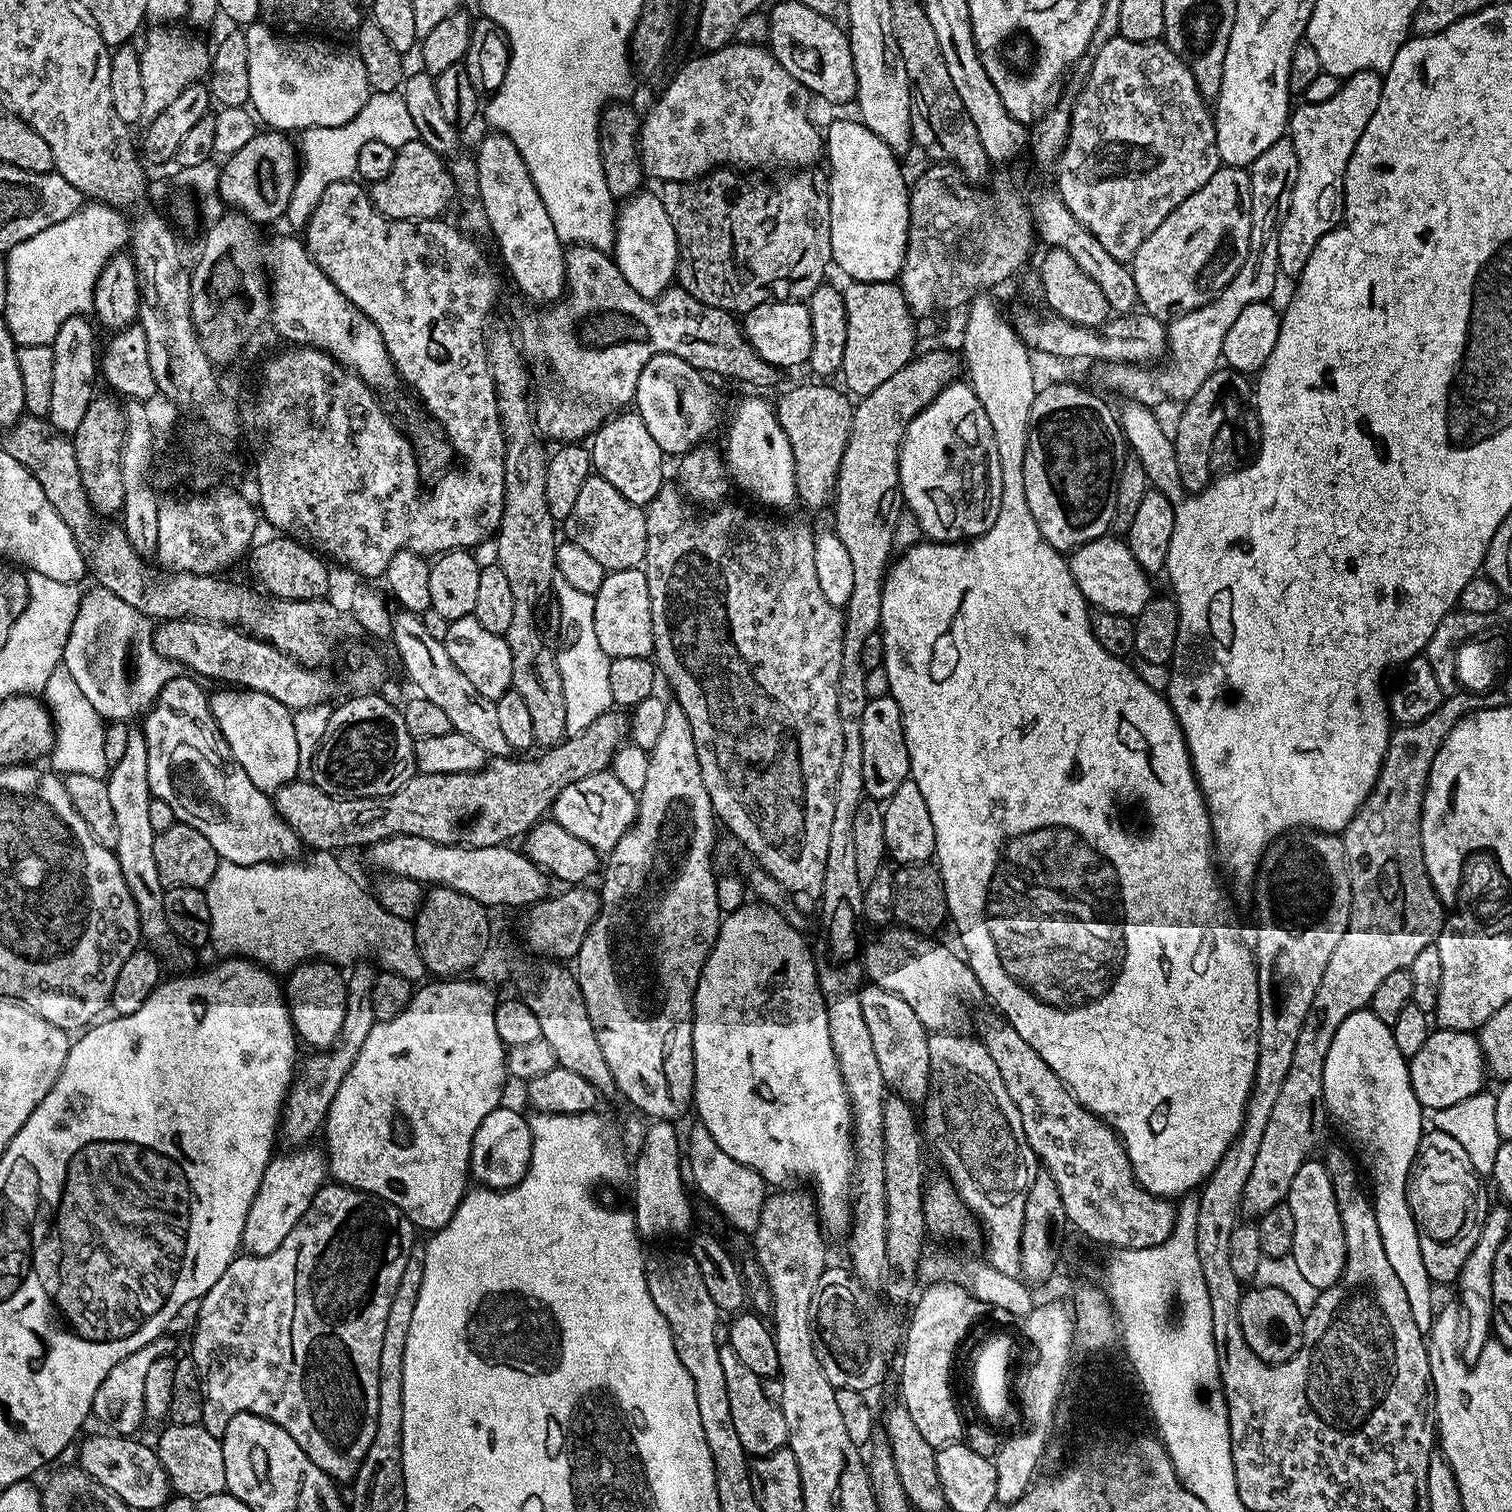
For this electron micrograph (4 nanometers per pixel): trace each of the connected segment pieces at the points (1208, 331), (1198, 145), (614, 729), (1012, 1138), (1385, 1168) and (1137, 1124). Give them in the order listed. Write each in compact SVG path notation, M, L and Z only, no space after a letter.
M1291 139L1274 142L1250 165L1248 177L1252 183L1252 221L1250 222L1250 246L1238 274L1206 306L1190 310L1175 317L1167 325L1166 359L1159 366L1105 363L1104 384L1116 392L1128 396L1129 401L1145 406L1160 404L1163 400L1189 400L1198 394L1198 386L1210 378L1222 364L1222 342L1226 330L1254 302L1268 302L1273 298L1276 280L1280 276L1278 266L1278 234L1284 213L1292 201L1292 191L1298 178L1298 154Z
M1119 34L1111 36L1109 40L1103 41L1099 46L1101 48L1097 50L1096 57L1093 58L1092 65L1088 68L1088 77L1085 78L1084 85L1081 86L1080 93L1076 96L1076 105L1073 103L1070 108L1072 121L1068 127L1068 140L1060 152L1060 159L1054 168L1057 184L1055 187L1058 189L1059 196L1064 200L1064 205L1070 210L1070 214L1074 214L1074 218L1095 238L1098 246L1102 246L1102 250L1106 250L1106 254L1110 254L1110 258L1128 262L1138 250L1138 246L1142 246L1145 238L1154 230L1158 230L1160 223L1183 200L1190 198L1190 194L1194 194L1202 186L1206 186L1206 182L1210 182L1210 178L1214 178L1214 174L1222 166L1222 161L1216 145L1213 113L1204 97L1201 96L1190 70L1174 54L1174 50L1170 50L1168 45L1160 40L1130 42Z
M623 711L603 712L586 730L568 736L554 748L541 751L537 760L512 760L508 756L489 759L476 772L462 774L426 774L420 772L398 790L385 796L331 796L317 784L297 778L274 793L276 812L298 834L301 845L317 852L335 853L336 848L360 848L389 840L395 836L426 838L435 844L453 844L459 848L504 846L512 839L523 837L534 825L545 819L556 795L566 785L590 778L590 774L609 771L614 754L629 739L630 720Z
M940 1030L929 1035L928 1045L930 1046L930 1086L928 1087L928 1120L932 1123L932 1136L936 1139L936 1148L944 1155L944 1160L948 1163L950 1179L956 1185L957 1192L965 1204L972 1209L977 1221L982 1225L982 1236L988 1240L988 1260L987 1263L994 1270L998 1270L1007 1276L1020 1276L1020 1259L1022 1258L1022 1226L1024 1225L1024 1215L1026 1214L1026 1194L1030 1194L1030 1182L1034 1182L1038 1171L1038 1161L1030 1142L1026 1142L1026 1130L1022 1130L1022 1114L1018 1114L1018 1106L1014 1106L1014 1101L1010 1098L1010 1090L1002 1082L1002 1074L998 1074L998 1066L994 1066L994 1058L986 1050L986 1046L980 1043L979 1039L970 1040L966 1036L955 1036L957 1033L952 1030Z
M1370 1010L1350 1014L1350 1018L1338 1026L1334 1042L1330 1042L1324 1071L1324 1106L1327 1115L1331 1119L1333 1116L1348 1131L1349 1138L1356 1143L1358 1156L1360 1151L1359 1159L1362 1164L1364 1159L1368 1167L1368 1176L1372 1179L1370 1199L1374 1218L1378 1218L1378 1234L1382 1234L1386 1259L1406 1290L1414 1326L1418 1326L1422 1334L1427 1334L1434 1321L1434 1281L1422 1262L1418 1230L1407 1202L1408 1175L1420 1137L1426 1131L1426 1112L1414 1094L1408 1060L1398 1050L1391 1027Z
M1016 466L1016 468L1008 468L1008 467L1005 467L1005 468L1004 468L1004 469L1003 469L1003 471L1001 471L1001 474L1000 474L1000 481L1002 481L1002 483L1003 483L1003 484L1004 484L1004 485L1003 485L1003 486L1002 486L1002 494L1001 494L1001 495L1000 495L1000 517L998 517L998 518L997 518L997 520L996 520L996 521L995 521L995 522L994 522L994 526L990 526L990 530L989 530L989 531L988 531L988 532L986 532L986 533L984 533L984 535L983 535L983 536L974 536L974 537L972 537L972 539L971 539L971 540L969 540L969 541L967 541L967 542L921 542L921 543L918 543L918 544L915 544L915 545L914 545L914 547L912 547L912 548L911 548L911 549L910 549L910 550L906 550L906 551L905 551L905 552L904 552L904 553L903 553L903 554L902 554L902 555L901 555L901 556L900 556L900 557L899 557L899 559L900 559L900 561L898 561L898 562L897 562L897 564L896 564L896 561L895 561L895 563L893 563L893 564L892 564L892 565L891 565L891 567L889 567L889 568L888 568L888 569L887 569L887 572L886 572L886 575L885 575L885 578L884 578L884 585L883 585L883 586L882 586L882 612L881 612L881 614L880 614L880 626L879 626L879 629L878 629L878 631L879 631L879 634L880 634L880 637L881 637L881 638L882 638L882 646L883 646L883 647L884 647L884 663L883 663L883 665L882 665L882 667L883 667L883 668L884 668L884 670L885 670L885 672L886 672L886 678L888 678L888 679L889 679L889 688L888 688L888 693L887 693L887 695L889 695L889 696L892 696L892 697L893 697L893 698L894 698L894 702L898 702L898 706L899 706L899 707L900 707L900 709L901 709L901 710L902 710L902 722L903 722L903 723L904 723L904 733L905 733L905 734L906 734L906 750L907 750L907 751L908 751L908 757L909 757L909 758L910 758L910 779L911 779L911 780L912 780L912 781L914 781L914 783L916 783L916 785L917 785L917 786L918 786L918 790L922 790L922 798L926 798L926 810L930 810L930 822L934 822L934 838L935 838L935 839L936 839L936 855L935 855L935 857L934 857L934 860L935 860L935 863L936 863L936 864L937 864L937 865L938 865L938 867L939 867L939 869L940 869L940 877L941 877L941 878L942 878L942 882L943 882L943 883L944 883L944 889L945 889L945 890L946 890L946 902L947 902L947 903L948 903L948 914L949 914L949 917L950 917L950 920L951 920L951 923L953 923L953 922L954 922L954 923L956 923L956 932L957 932L957 934L958 934L958 935L960 935L960 944L961 944L961 946L962 946L962 947L964 947L964 952L965 952L965 953L964 953L964 952L963 952L963 955L964 955L964 956L965 956L965 957L966 957L966 963L967 963L967 964L968 964L968 965L970 965L970 967L972 967L972 969L973 969L973 970L974 970L974 974L975 974L975 975L976 975L976 977L977 977L977 978L978 978L978 982L979 982L979 983L980 983L980 989L981 989L981 991L982 991L982 992L983 992L983 995L984 995L984 996L985 996L985 997L987 997L987 996L989 996L989 998L990 998L990 999L992 999L992 1000L993 1000L993 1002L994 1002L994 1003L996 1003L996 1008L995 1008L995 1011L996 1011L996 1012L997 1012L997 1013L999 1013L999 1015L1001 1015L1001 1016L1003 1016L1003 1017L1004 1017L1004 1019L1005 1019L1005 1020L1007 1020L1007 1021L1008 1021L1008 1024L1009 1024L1009 1025L1010 1025L1010 1026L1014 1026L1014 1030L1018 1030L1018 1034L1022 1034L1022 1039L1023 1039L1023 1040L1025 1040L1025 1041L1026 1041L1026 1042L1027 1042L1027 1043L1028 1043L1028 1044L1029 1044L1029 1045L1030 1045L1030 1047L1032 1047L1032 1048L1033 1048L1033 1050L1034 1050L1034 1051L1035 1051L1035 1052L1037 1052L1037 1054L1039 1054L1039 1056L1040 1056L1040 1057L1041 1057L1041 1058L1042 1058L1042 1062L1046 1062L1046 1066L1050 1066L1050 1070L1054 1070L1054 1074L1058 1074L1058 1078L1059 1078L1059 1079L1060 1079L1060 1081L1062 1081L1062 1083L1063 1083L1063 1084L1064 1084L1064 1085L1065 1085L1065 1086L1067 1086L1067 1088L1068 1088L1068 1090L1069 1090L1069 1092L1071 1092L1071 1094L1072 1094L1072 1096L1073 1096L1073 1098L1074 1098L1074 1099L1075 1099L1075 1100L1077 1100L1077 1102L1078 1102L1078 1103L1080 1103L1080 1105L1081 1105L1081 1106L1082 1106L1082 1107L1083 1107L1083 1108L1085 1108L1085 1110L1087 1110L1087 1112L1092 1112L1092 1113L1094 1113L1094 1115L1095 1115L1095 1116L1096 1116L1096 1117L1097 1117L1097 1118L1098 1118L1098 1119L1100 1119L1100 1120L1102 1120L1102 1121L1104 1121L1104 1123L1105 1123L1105 1124L1109 1124L1109 1125L1110 1125L1110 1127L1112 1127L1112 1128L1113 1128L1113 1130L1115 1130L1115 1131L1116 1131L1116 1134L1117 1134L1117 1136L1119 1136L1119 1137L1120 1137L1120 1139L1121 1139L1121 1140L1123 1140L1123 1141L1124 1141L1124 1149L1125 1149L1125 1150L1126 1150L1126 1154L1127 1154L1127 1155L1128 1155L1128 1160L1129 1160L1129 1161L1130 1161L1130 1163L1131 1163L1131 1164L1132 1164L1132 1173L1133 1173L1133 1174L1135 1174L1135 1176L1136 1176L1136 1181L1137 1181L1137 1182L1138 1182L1138 1183L1139 1183L1139 1184L1140 1184L1140 1186L1141 1186L1141 1188L1145 1188L1145 1189L1146 1189L1146 1190L1147 1190L1147 1192L1148 1192L1148 1193L1149 1193L1149 1194L1151 1194L1151 1195L1152 1195L1152 1196L1159 1196L1159 1197L1161 1197L1161 1198L1179 1198L1179 1197L1182 1197L1182 1196L1187 1196L1187 1195L1189 1195L1189 1193L1191 1193L1191 1192L1192 1192L1192 1191L1193 1191L1193 1190L1196 1190L1196 1189L1199 1189L1199 1188L1200 1188L1200 1187L1201 1187L1201 1185L1203 1185L1203 1183L1204 1183L1204 1181L1205 1181L1205 1180L1207 1180L1207 1179L1208 1179L1208 1176L1209 1176L1209 1174L1210 1174L1210 1173L1211 1173L1211 1172L1213 1172L1213 1171L1214 1171L1214 1170L1215 1170L1215 1169L1216 1169L1216 1167L1217 1167L1217 1166L1218 1166L1218 1162L1222 1162L1222 1154L1226 1154L1226 1150L1227 1150L1227 1149L1228 1149L1228 1147L1229 1147L1229 1146L1231 1146L1231 1144L1232 1144L1232 1143L1233 1143L1233 1142L1235 1142L1235 1141L1236 1141L1236 1136L1237 1136L1237 1134L1238 1134L1238 1133L1239 1133L1239 1132L1240 1132L1240 1129L1241 1129L1241 1128L1243 1128L1243 1126L1244 1126L1244 1111L1245 1111L1245 1110L1246 1110L1246 1106L1247 1106L1247 1105L1248 1105L1248 1099L1249 1099L1249 1098L1250 1098L1250 1094L1251 1094L1251 1093L1252 1093L1252 1085L1253 1085L1253 1084L1255 1084L1255 1083L1256 1083L1256 1067L1257 1067L1257 1066L1258 1066L1258 1018L1259 1018L1259 1017L1260 1017L1260 1007L1259 1007L1259 1006L1258 1006L1258 974L1257 974L1257 973L1256 973L1256 958L1255 958L1255 955L1254 955L1254 952L1253 952L1253 949L1252 949L1252 948L1251 948L1251 947L1249 947L1249 945L1248 945L1248 948L1247 948L1247 946L1246 946L1246 945L1244 945L1244 940L1243 940L1243 938L1242 938L1242 937L1240 937L1240 932L1239 932L1239 930L1238 930L1238 929L1236 929L1236 928L1235 928L1235 926L1234 926L1234 925L1232 925L1232 908L1231 908L1231 906L1230 906L1230 905L1228 905L1228 900L1227 900L1227 898L1226 898L1226 897L1224 897L1224 892L1223 892L1223 890L1222 890L1222 889L1220 889L1220 880L1219 880L1219 878L1218 878L1218 877L1216 877L1216 868L1217 868L1217 865L1216 865L1216 864L1215 864L1215 863L1214 863L1214 845L1213 845L1213 842L1212 842L1212 823L1211 823L1211 822L1210 822L1210 818L1209 818L1209 817L1208 817L1208 807L1207 807L1207 806L1206 806L1206 802L1205 802L1205 801L1204 801L1204 796L1203 796L1203 794L1202 794L1202 793L1200 793L1200 787L1199 787L1199 786L1198 786L1198 782L1197 782L1197 781L1196 781L1196 775L1195 775L1195 774L1194 774L1194 770L1193 770L1193 769L1192 769L1192 759L1191 759L1191 758L1190 758L1190 754L1189 754L1189 753L1188 753L1188 747L1187 747L1187 746L1186 746L1186 742L1185 742L1185 741L1184 741L1184 732L1183 732L1183 731L1182 731L1182 729L1180 729L1180 723L1178 723L1178 722L1177 722L1177 720L1176 720L1176 715L1175 715L1175 714L1174 714L1174 710L1173 710L1173 709L1172 709L1172 708L1171 708L1171 707L1170 707L1170 705L1169 705L1169 704L1168 704L1168 701L1167 701L1167 699L1165 699L1165 697L1164 697L1164 696L1163 696L1163 695L1161 695L1161 693L1159 693L1159 692L1155 692L1155 691L1154 691L1154 690L1152 690L1152 689L1151 689L1151 688L1150 688L1150 687L1149 687L1149 686L1146 686L1146 682L1144 682L1144 681L1143 681L1143 680L1142 680L1142 678L1140 678L1140 677L1139 677L1139 676L1138 676L1138 674L1137 674L1137 673L1136 673L1136 672L1135 672L1135 670L1134 670L1134 668L1133 668L1133 665L1132 665L1132 664L1131 664L1131 663L1129 663L1129 661L1128 661L1128 660L1127 660L1127 659L1124 659L1124 658L1121 658L1121 657L1119 657L1119 656L1115 656L1115 655L1114 655L1114 654L1110 654L1110 653L1109 653L1109 652L1107 652L1107 651L1106 651L1106 650L1102 650L1102 646L1098 646L1098 642L1097 642L1097 641L1096 641L1096 639L1095 639L1095 638L1094 638L1094 634L1093 634L1093 633L1092 633L1092 627L1091 627L1091 626L1090 626L1090 605L1089 605L1089 603L1088 603L1088 601L1087 601L1087 600L1085 600L1085 599L1084 599L1084 595L1083 595L1083 594L1082 594L1082 590L1078 590L1078 582L1074 582L1074 574L1070 574L1070 570L1069 570L1069 569L1068 569L1068 561L1067 561L1067 559L1065 559L1065 557L1064 557L1064 556L1063 556L1063 555L1061 555L1061 553L1059 553L1059 552L1057 552L1057 551L1056 551L1056 549L1055 549L1055 548L1052 548L1052 547L1051 547L1051 546L1049 546L1049 544L1048 544L1048 543L1047 543L1047 542L1046 542L1046 538L1042 538L1042 530L1038 530L1038 522L1034 522L1034 514L1030 514L1030 506L1029 506L1029 505L1028 505L1028 503L1027 503L1027 502L1026 502L1026 486L1025 486L1025 485L1024 485L1024 469L1023 469L1023 467L1020 467L1020 466Z

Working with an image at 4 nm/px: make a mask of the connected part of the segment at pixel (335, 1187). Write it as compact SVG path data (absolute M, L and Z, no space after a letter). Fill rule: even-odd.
M335 1182L325 1183L324 1187L314 1194L312 1205L302 1214L302 1218L286 1234L282 1246L274 1250L274 1254L265 1256L237 1255L236 1259L226 1266L222 1278L210 1286L210 1290L199 1301L200 1317L196 1320L196 1329L192 1332L192 1349L190 1355L196 1364L196 1369L202 1382L202 1418L200 1424L210 1434L223 1436L226 1426L230 1426L230 1418L234 1414L249 1412L258 1414L286 1430L298 1446L327 1476L337 1482L352 1482L359 1469L359 1464L366 1456L370 1444L374 1440L375 1424L378 1422L378 1380L379 1354L382 1349L382 1338L386 1329L386 1318L389 1317L390 1304L394 1299L394 1292L398 1289L398 1282L405 1273L407 1259L410 1258L412 1244L418 1239L414 1226L390 1202L381 1200L379 1196L369 1196L366 1192L357 1192L355 1188L345 1188L343 1184Z

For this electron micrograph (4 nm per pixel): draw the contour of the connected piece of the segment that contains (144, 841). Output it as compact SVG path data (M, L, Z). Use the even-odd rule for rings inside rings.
M132 726L128 729L126 738L126 751L122 753L122 759L111 765L106 777L108 793L110 794L110 806L114 810L114 822L118 825L118 842L114 849L118 858L118 866L122 870L122 878L126 878L126 886L134 898L134 906L138 908L140 919L140 934L145 941L169 939L168 923L164 917L164 893L166 886L160 881L158 865L154 862L154 838L157 832L150 826L149 807L153 794L148 781L148 747L143 731L139 727Z

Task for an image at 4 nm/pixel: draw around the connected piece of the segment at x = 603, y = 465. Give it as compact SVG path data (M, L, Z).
M624 410L606 419L592 433L590 451L595 475L606 478L606 482L610 482L610 486L614 486L614 490L626 498L626 502L647 506L656 497L658 490L665 487L666 454L658 442L654 442L650 430L646 430L646 422L642 422L640 413L635 410Z

